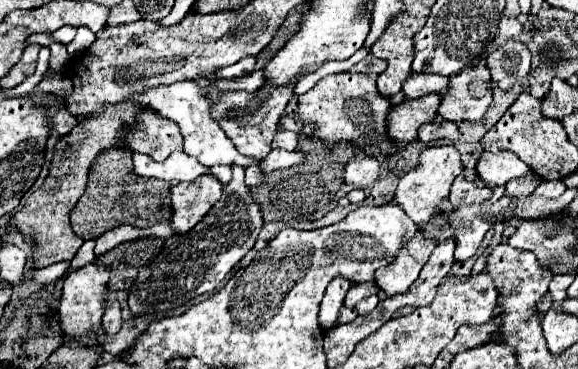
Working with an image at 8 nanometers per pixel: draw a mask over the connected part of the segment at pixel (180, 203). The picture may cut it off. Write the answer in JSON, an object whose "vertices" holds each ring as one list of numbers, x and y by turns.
{"vertices":[[201,176,195,182,179,182,171,188,173,218,171,226,175,234,183,236,213,208,223,192,223,184,215,176]]}

